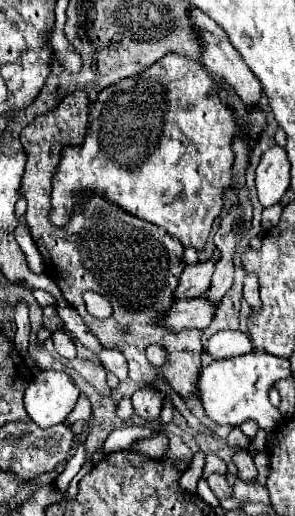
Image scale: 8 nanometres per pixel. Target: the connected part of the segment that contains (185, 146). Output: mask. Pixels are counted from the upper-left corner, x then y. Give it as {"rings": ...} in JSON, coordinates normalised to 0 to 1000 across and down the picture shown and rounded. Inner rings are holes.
{"rings":[[[573,101],[532,116],[532,124],[492,132],[478,147],[403,155],[336,178],[302,217],[281,279],[220,283],[207,291],[207,310],[173,357],[166,430],[214,442],[234,434],[268,391],[342,380],[376,395],[403,395],[403,403],[444,419],[553,438],[573,457],[593,457],[627,481],[688,484],[715,434],[756,407],[756,376],[790,353],[790,264],[831,248],[831,256],[844,256],[844,291],[858,291],[898,244],[898,217],[878,213],[878,205],[837,209],[831,233],[803,233],[783,209],[742,190],[736,155],[695,140],[675,120]]]}

